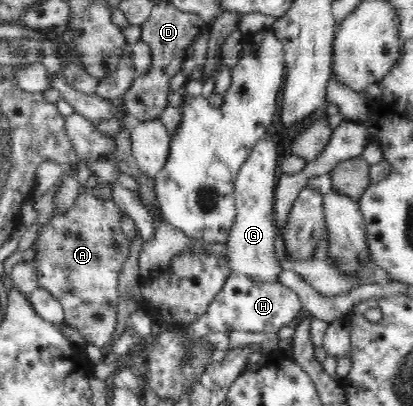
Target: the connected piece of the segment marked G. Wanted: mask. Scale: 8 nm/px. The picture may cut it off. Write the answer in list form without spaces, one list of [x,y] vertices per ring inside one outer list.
[[[263,138],[253,148],[251,155],[242,164],[237,176],[234,180],[234,197],[236,202],[237,214],[229,240],[225,242],[227,247],[227,254],[225,254],[225,261],[231,267],[231,274],[244,274],[250,280],[259,282],[278,282],[278,276],[283,272],[280,267],[278,258],[276,257],[276,242],[280,236],[275,224],[275,188],[277,186],[277,146],[275,142],[269,138]]]

